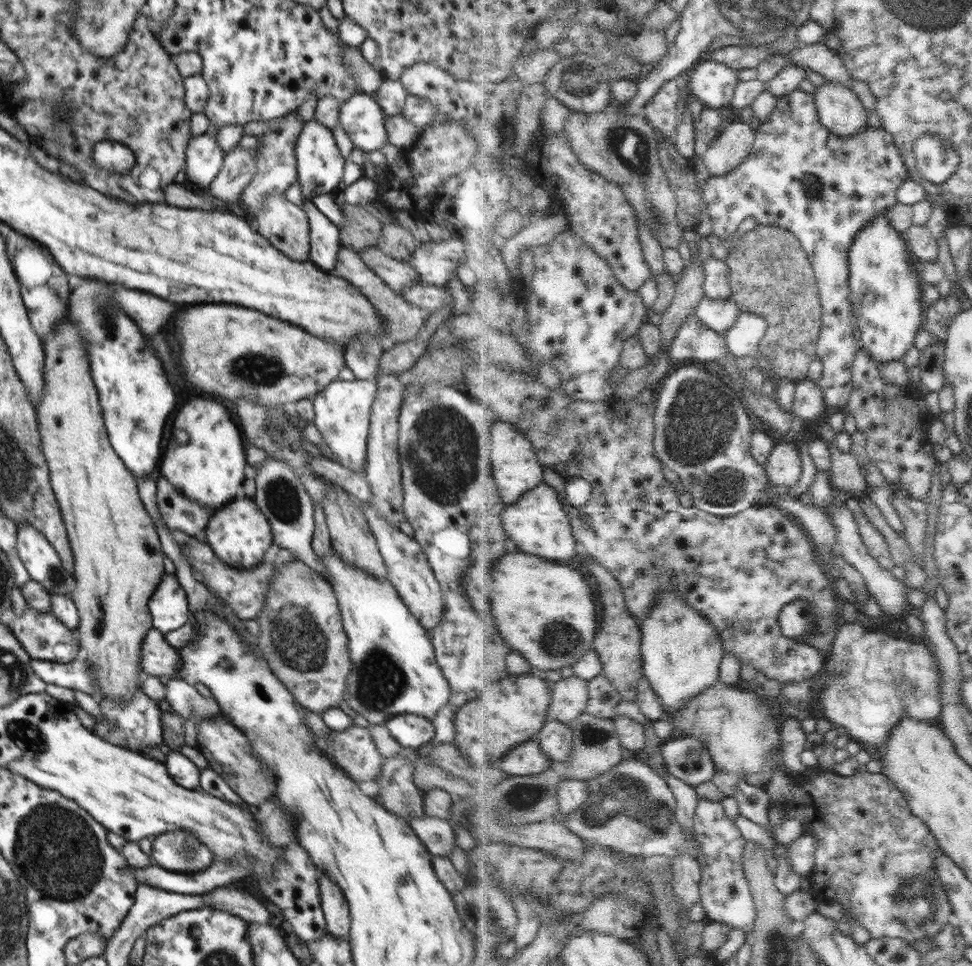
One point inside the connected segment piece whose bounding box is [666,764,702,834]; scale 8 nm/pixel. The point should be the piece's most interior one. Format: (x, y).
(688, 796)

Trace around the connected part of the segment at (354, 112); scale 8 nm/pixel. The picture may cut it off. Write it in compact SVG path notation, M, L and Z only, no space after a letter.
M358 92L342 104L339 126L346 131L355 148L369 153L388 143L385 118L386 114L372 94Z

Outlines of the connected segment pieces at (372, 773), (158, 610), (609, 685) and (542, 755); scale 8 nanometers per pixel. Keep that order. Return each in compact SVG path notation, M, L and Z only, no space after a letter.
M352 724L346 730L328 734L328 738L318 740L319 748L356 781L380 778L381 754L369 730Z
M164 573L148 605L153 627L166 633L178 630L191 616L186 592L178 583L176 574Z
M605 673L589 682L589 692L586 713L607 719L615 719L620 715L629 716L643 725L652 721L642 710L640 703L637 700L627 701Z
M538 738L515 747L501 762L504 771L514 776L539 775L552 768L553 759Z

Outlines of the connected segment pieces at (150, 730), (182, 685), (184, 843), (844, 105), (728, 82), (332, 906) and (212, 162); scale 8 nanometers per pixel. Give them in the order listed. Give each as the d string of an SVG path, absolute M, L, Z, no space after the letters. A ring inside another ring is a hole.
M140 689L137 690L130 702L123 702L123 700L98 700L99 706L104 714L106 723L96 719L96 734L101 736L105 741L110 741L119 747L126 747L127 749L142 752L145 746L156 746L163 743L162 730L162 711L158 706L158 702L146 696Z
M175 677L165 680L165 685L165 700L189 722L198 718L224 717L219 704L214 699L204 698L196 691L194 684Z
M186 831L165 832L152 839L156 865L176 873L196 873L214 863L213 852ZM192 849L195 856L185 856Z
M827 82L817 88L816 95L821 121L833 132L848 138L860 134L868 126L870 110L865 107L861 96L854 89L847 88L841 83Z
M716 60L704 61L688 79L688 89L708 107L732 106L740 81L740 69Z
M318 876L320 904L326 921L326 930L338 940L349 940L351 917L346 898L328 876Z
M207 134L191 137L185 152L186 184L206 192L221 169L224 153L216 137Z

